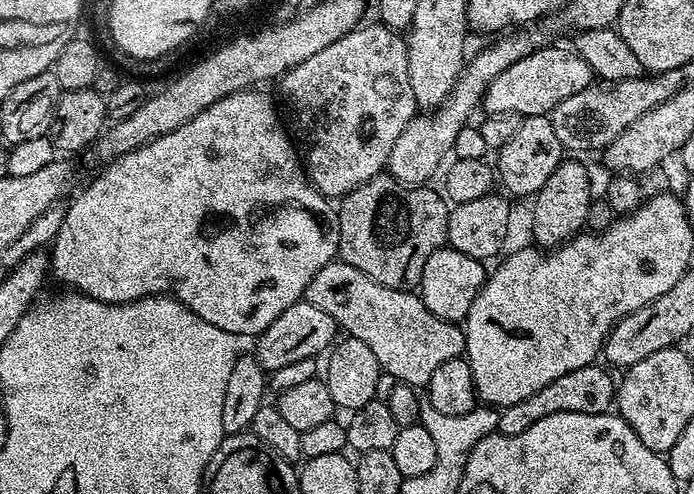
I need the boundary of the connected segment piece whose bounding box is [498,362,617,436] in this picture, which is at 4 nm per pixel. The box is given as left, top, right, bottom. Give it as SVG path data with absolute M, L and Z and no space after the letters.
M593 362L578 370L570 370L570 374L562 374L562 378L554 378L554 382L550 382L550 386L542 386L538 394L530 394L530 398L522 398L522 402L514 402L514 406L505 408L499 413L499 435L522 434L522 430L530 430L534 422L542 422L542 418L559 412L602 414L609 411L613 407L617 390L614 380L612 384L611 374L613 375L607 367Z

